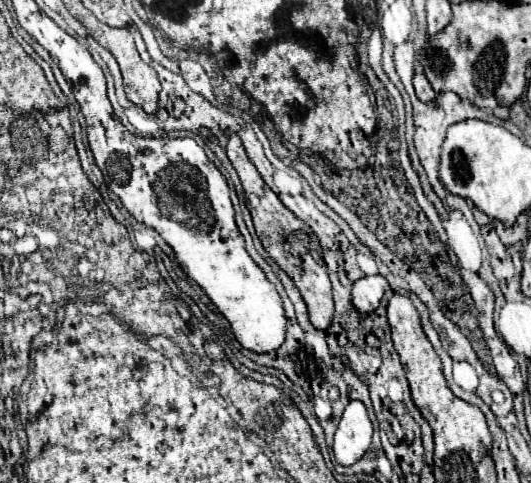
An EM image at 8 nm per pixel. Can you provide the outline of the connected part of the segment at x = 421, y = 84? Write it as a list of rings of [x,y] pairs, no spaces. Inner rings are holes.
[[[417,73],[417,75],[413,77],[413,85],[415,85],[415,95],[417,95],[421,101],[425,101],[425,103],[431,103],[431,101],[435,101],[437,93],[431,89],[429,81],[425,79],[425,75]]]

